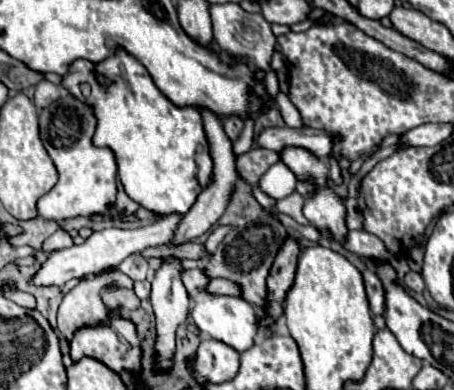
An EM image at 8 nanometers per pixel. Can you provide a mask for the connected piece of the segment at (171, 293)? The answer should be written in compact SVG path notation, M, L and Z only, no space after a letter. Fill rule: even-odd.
M162 257L162 265L154 271L152 277L152 293L150 293L150 303L154 307L156 313L156 329L158 329L158 341L156 341L156 353L158 353L158 361L156 367L158 369L170 369L172 365L172 355L174 355L174 331L180 323L184 323L188 319L190 313L190 299L186 293L186 287L182 283L182 261L180 257Z

